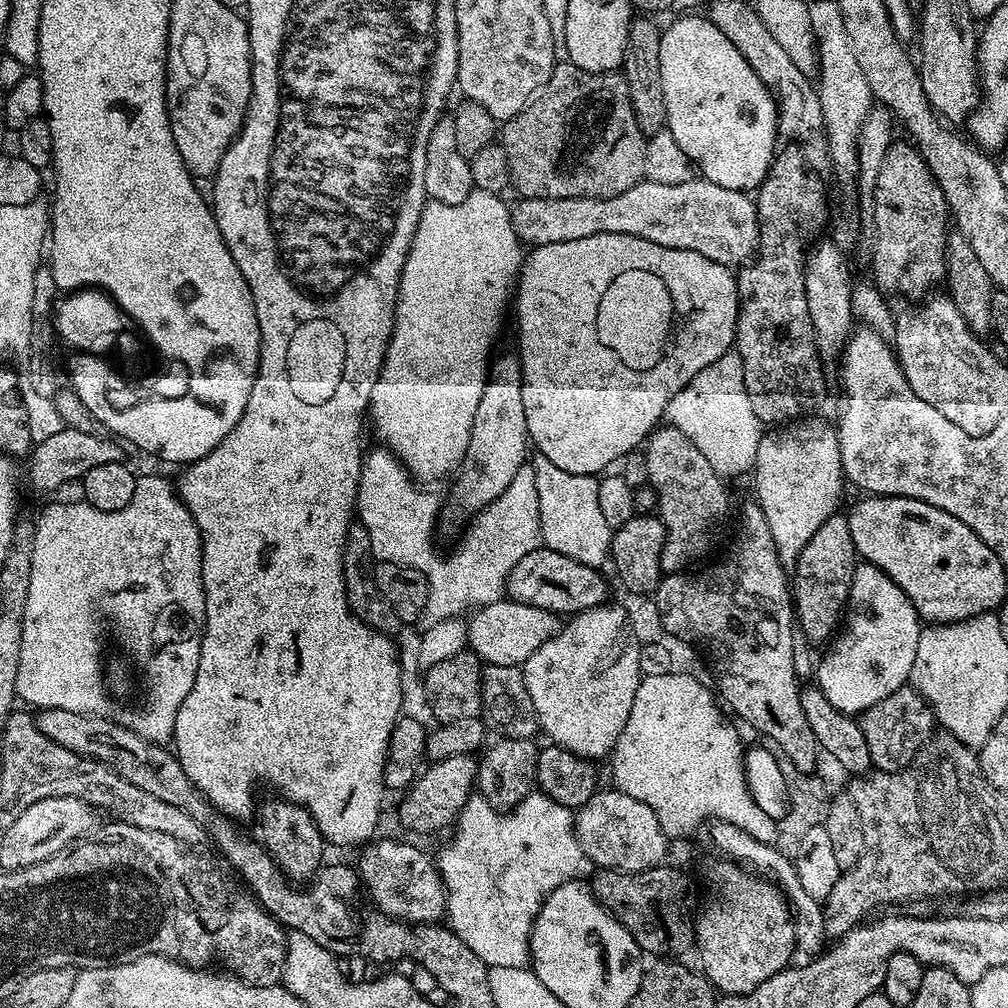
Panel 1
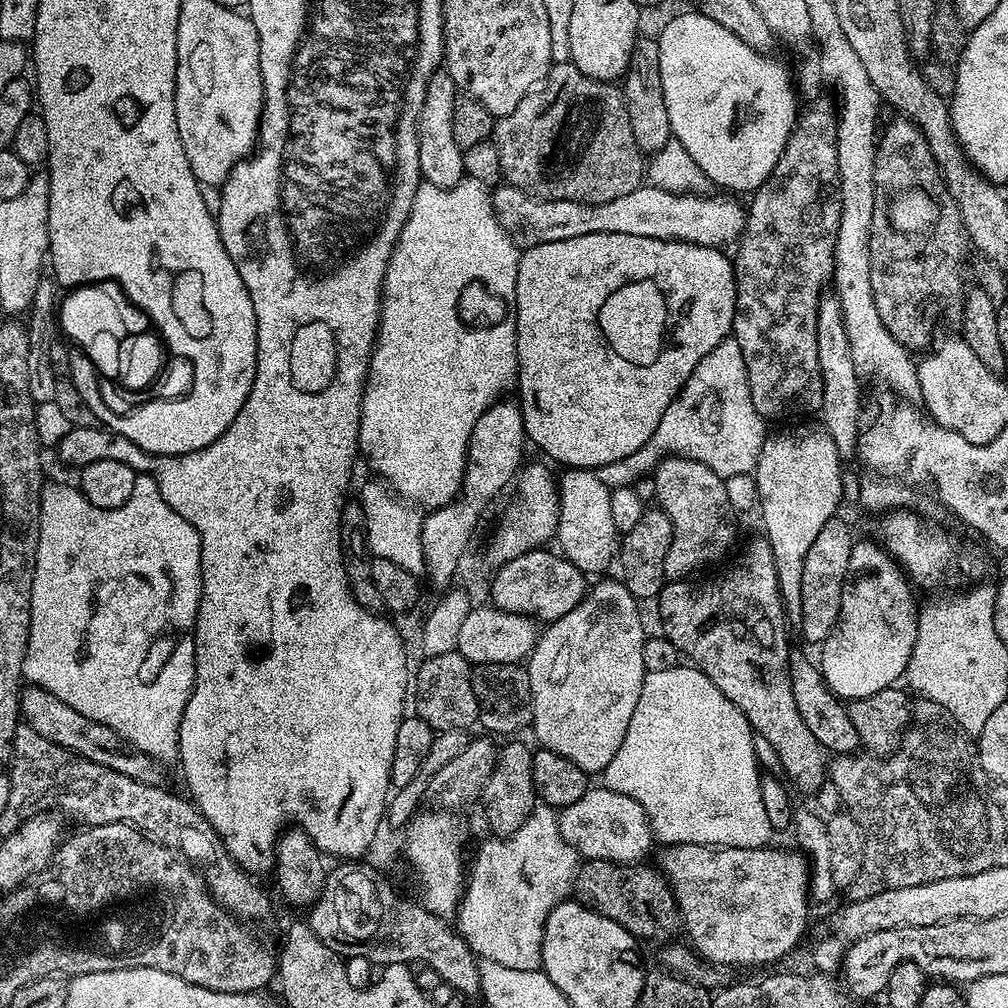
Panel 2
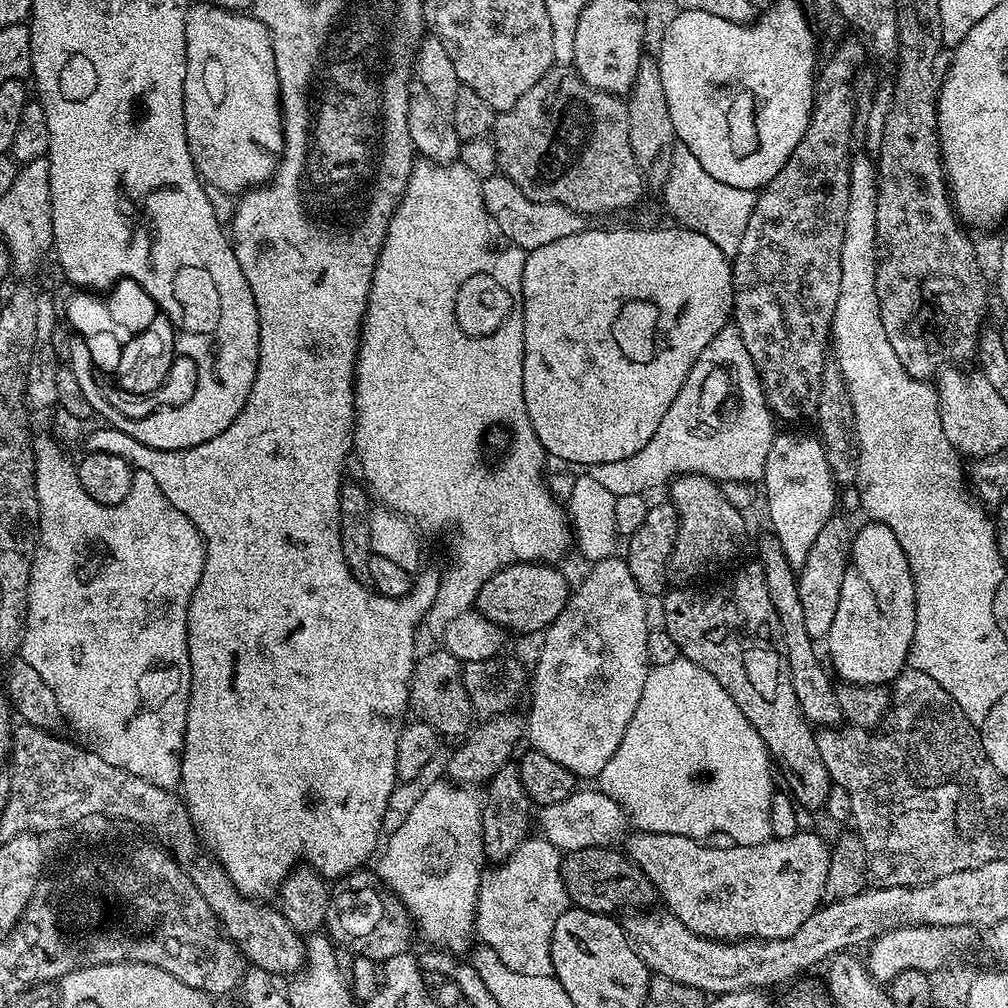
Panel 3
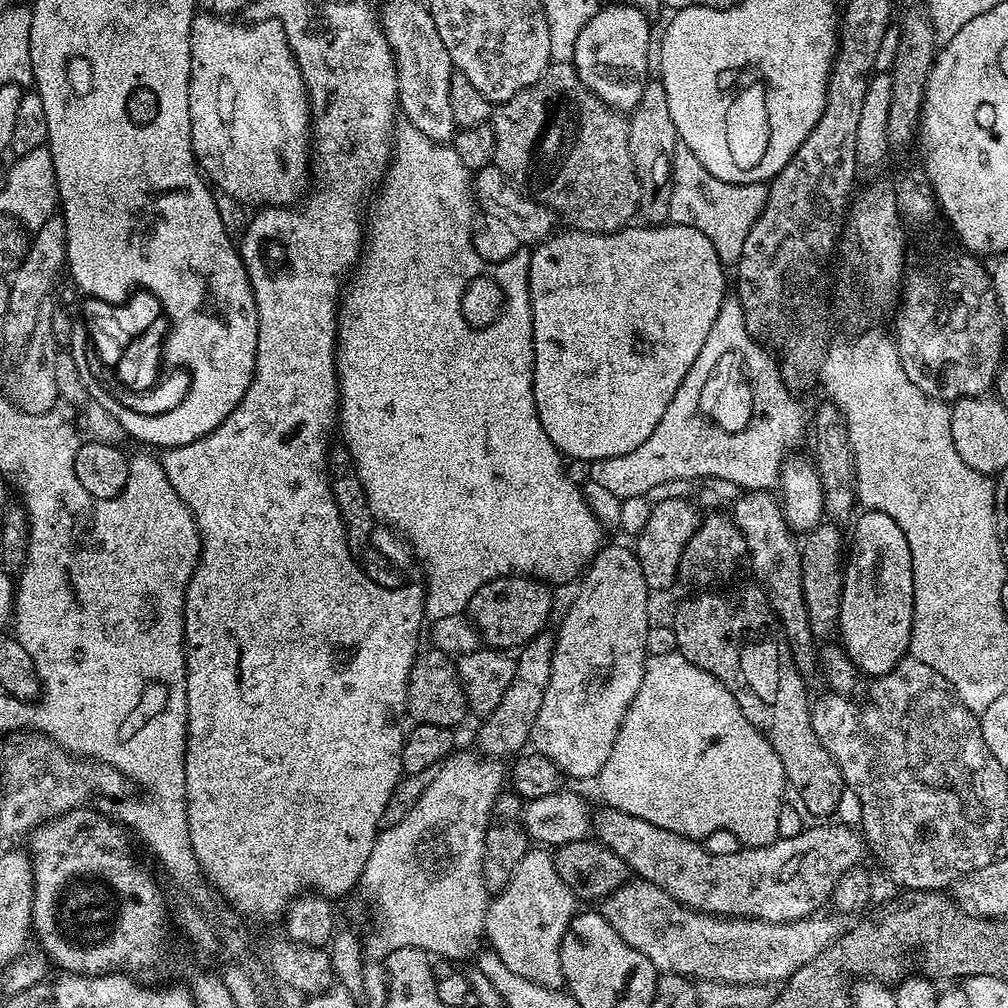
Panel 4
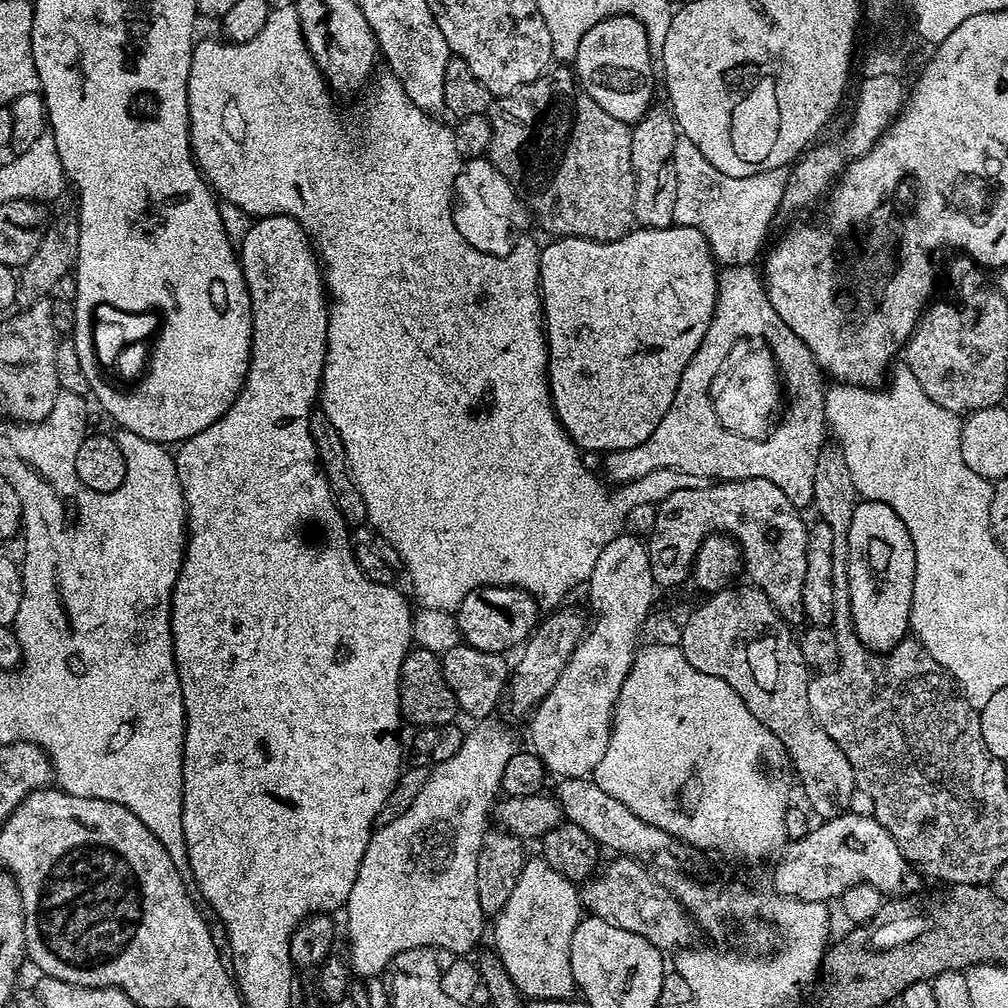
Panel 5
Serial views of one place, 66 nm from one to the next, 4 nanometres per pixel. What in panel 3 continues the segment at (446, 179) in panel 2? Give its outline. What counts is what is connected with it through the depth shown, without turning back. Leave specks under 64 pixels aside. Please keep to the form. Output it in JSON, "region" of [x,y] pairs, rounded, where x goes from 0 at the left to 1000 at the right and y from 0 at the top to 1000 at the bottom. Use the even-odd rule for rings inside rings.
{"region":[[[425,38],[418,43],[415,55],[409,65],[409,92],[405,102],[405,124],[410,148],[420,158],[430,163],[446,163],[455,156],[457,140],[450,129],[450,101],[454,101],[454,89],[458,86],[454,73],[450,73],[450,62],[442,54],[442,46],[436,38]]]}

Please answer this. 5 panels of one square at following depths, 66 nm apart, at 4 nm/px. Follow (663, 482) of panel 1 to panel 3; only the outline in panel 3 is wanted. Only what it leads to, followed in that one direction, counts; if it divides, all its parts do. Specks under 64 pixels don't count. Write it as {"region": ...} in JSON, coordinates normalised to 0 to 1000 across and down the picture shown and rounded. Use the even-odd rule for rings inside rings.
{"region":[[[696,471],[673,472],[663,482],[664,497],[674,510],[674,526],[661,564],[671,581],[692,577],[728,557],[740,540],[739,511],[721,497],[713,479]]]}

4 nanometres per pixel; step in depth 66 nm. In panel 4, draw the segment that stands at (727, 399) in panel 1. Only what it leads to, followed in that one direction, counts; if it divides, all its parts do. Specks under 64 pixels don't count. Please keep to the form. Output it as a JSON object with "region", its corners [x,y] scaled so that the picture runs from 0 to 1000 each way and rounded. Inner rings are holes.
{"region":[[[719,296],[712,310],[712,315],[708,317],[708,323],[704,323],[704,331],[700,331],[700,340],[696,347],[692,347],[692,355],[688,355],[688,363],[677,375],[677,383],[673,383],[673,391],[669,391],[669,399],[661,403],[661,411],[657,411],[657,419],[649,426],[649,431],[633,446],[625,446],[625,450],[617,450],[609,457],[611,464],[611,480],[609,487],[612,494],[617,497],[621,494],[638,492],[646,489],[649,482],[669,478],[670,476],[689,476],[697,478],[704,474],[716,474],[720,478],[728,478],[736,486],[743,488],[757,488],[766,486],[775,479],[774,464],[784,446],[798,433],[798,428],[803,428],[804,413],[798,410],[798,405],[784,392],[784,387],[778,379],[775,366],[765,361],[762,357],[746,357],[742,361],[741,376],[745,378],[746,392],[746,417],[735,429],[721,429],[711,421],[706,420],[697,409],[694,408],[694,396],[696,395],[696,383],[711,372],[710,364],[725,351],[729,345],[738,345],[744,338],[744,330],[738,318],[737,304],[733,297]]]}

